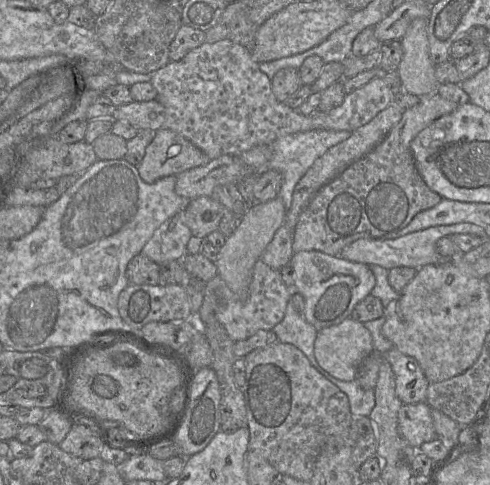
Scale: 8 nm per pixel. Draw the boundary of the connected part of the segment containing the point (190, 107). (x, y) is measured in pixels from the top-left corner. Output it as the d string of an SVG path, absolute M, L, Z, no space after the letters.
M224 39L215 43L203 43L189 51L179 61L170 61L152 73L151 84L157 91L156 100L165 108L163 128L168 128L193 143L211 160L223 155L239 155L259 145L272 145L275 140L298 132L325 129L355 131L370 122L393 101L393 93L381 75L363 87L347 94L343 103L329 111L316 110L310 115L301 114L276 99L272 91L272 80L260 70L250 49Z

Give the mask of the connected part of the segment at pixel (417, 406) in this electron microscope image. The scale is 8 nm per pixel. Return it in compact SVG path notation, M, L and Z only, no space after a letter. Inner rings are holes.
M426 401L402 404L398 412L398 432L414 448L437 438L431 407Z

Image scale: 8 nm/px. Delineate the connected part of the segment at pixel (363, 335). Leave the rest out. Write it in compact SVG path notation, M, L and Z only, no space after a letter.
M348 317L341 323L317 331L314 356L318 364L341 381L354 381L362 361L374 350L372 336L363 323Z

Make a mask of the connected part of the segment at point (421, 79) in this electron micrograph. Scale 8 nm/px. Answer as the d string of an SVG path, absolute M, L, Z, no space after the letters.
M417 18L400 40L403 57L398 66L404 92L426 97L437 93L440 86L435 75L436 66L430 58L428 28L429 18Z

